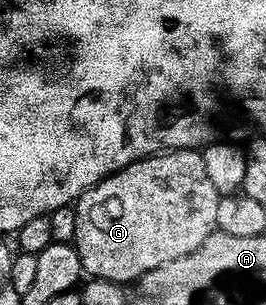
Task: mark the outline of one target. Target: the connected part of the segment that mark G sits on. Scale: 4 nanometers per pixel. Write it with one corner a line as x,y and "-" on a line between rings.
196,148
152,154
114,172
97,186
90,187
74,203
74,245
82,260
84,274
121,284
135,283
146,272
150,272
150,268
159,268
162,264
170,264
170,260
178,260
178,256
186,256
186,252
194,252
194,248
198,248
198,244
202,244
202,240
206,240
206,236
217,229
217,209
221,197
208,179
200,150

